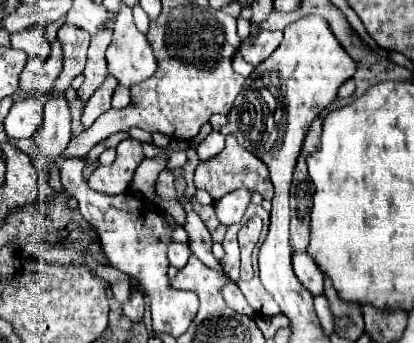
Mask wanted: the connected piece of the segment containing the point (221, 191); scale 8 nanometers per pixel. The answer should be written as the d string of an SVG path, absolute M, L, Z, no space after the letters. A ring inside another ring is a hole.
M234 135L226 137L226 147L222 153L218 153L214 159L208 159L206 163L200 163L194 175L194 183L198 189L206 189L212 197L214 203L236 189L252 189L258 191L264 199L272 199L272 183L270 183L270 175L268 175L268 167L250 151L246 151L246 147L242 147L240 143L236 143Z

